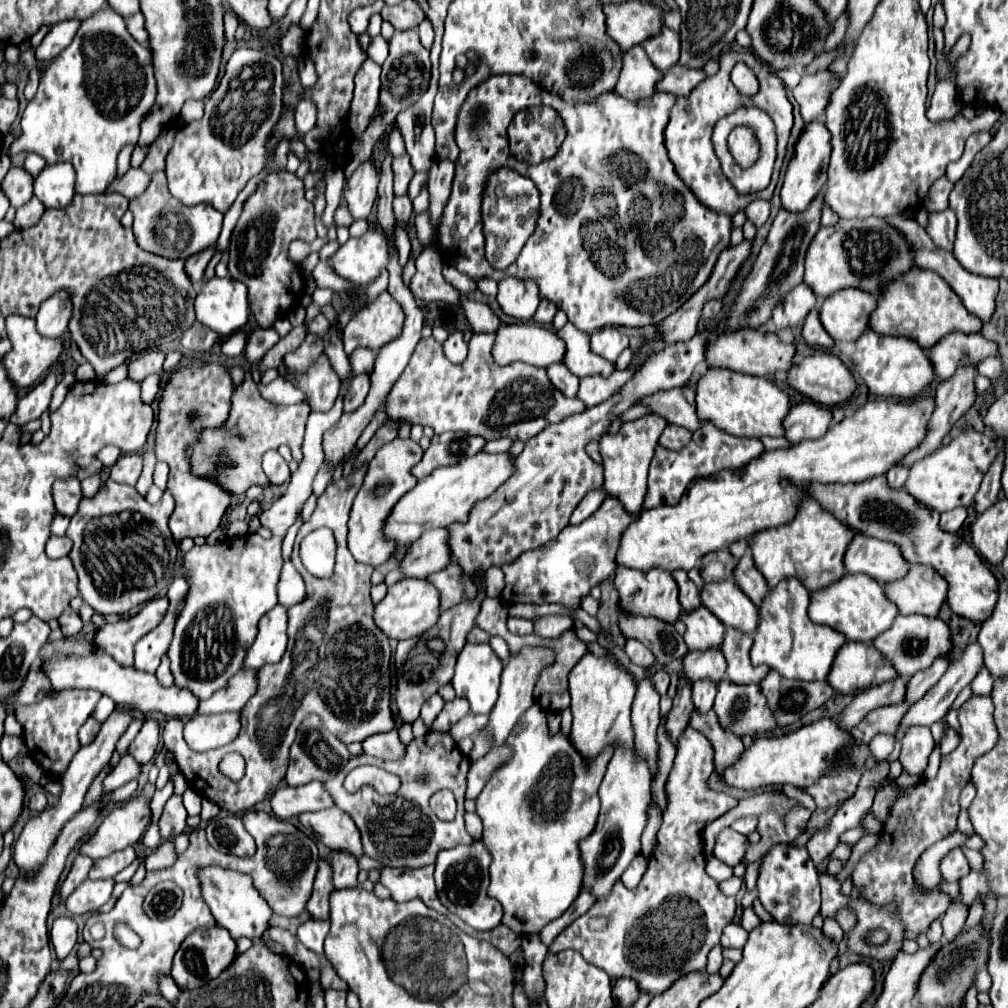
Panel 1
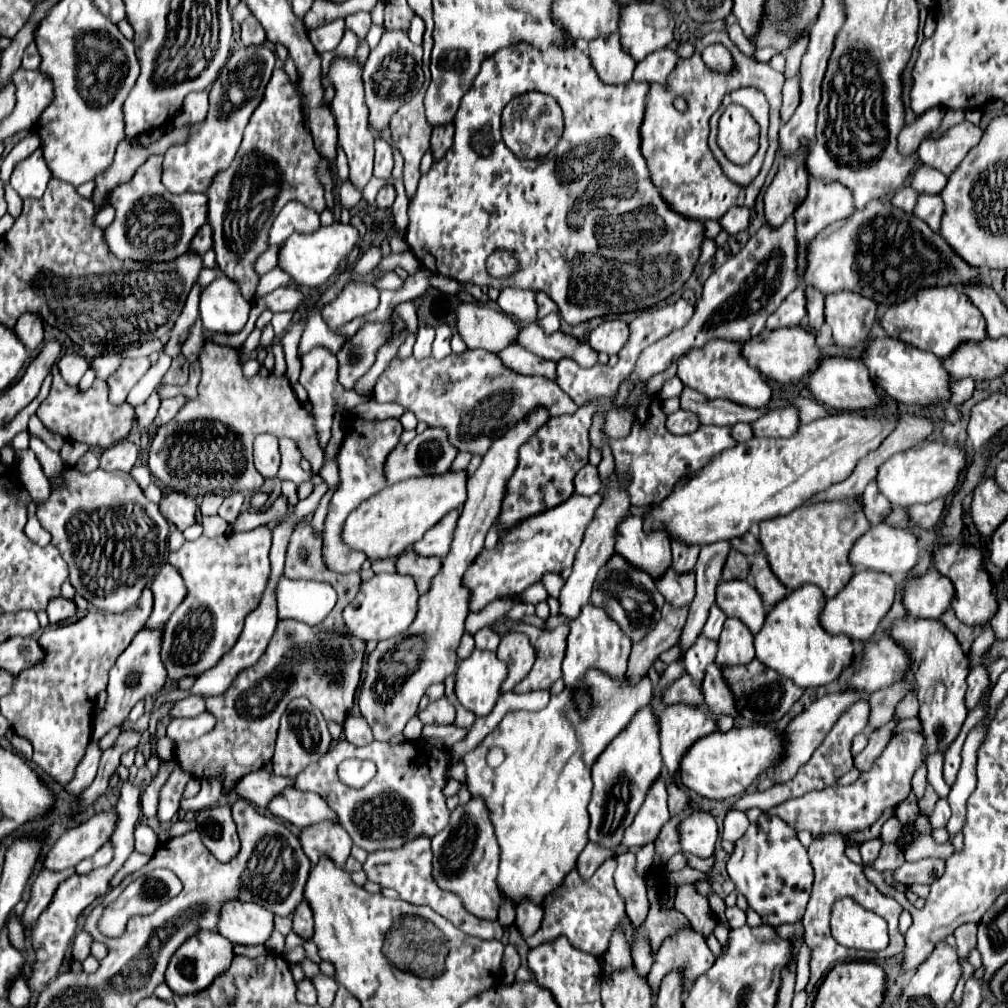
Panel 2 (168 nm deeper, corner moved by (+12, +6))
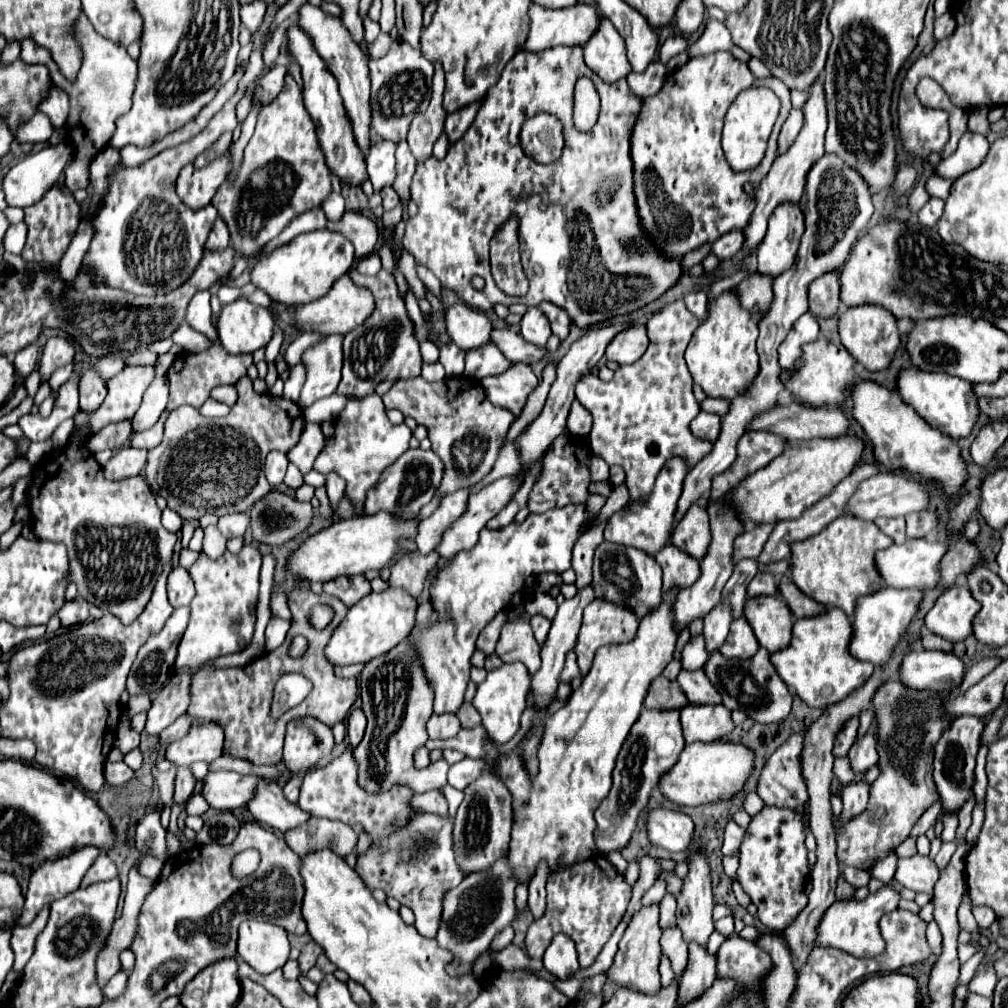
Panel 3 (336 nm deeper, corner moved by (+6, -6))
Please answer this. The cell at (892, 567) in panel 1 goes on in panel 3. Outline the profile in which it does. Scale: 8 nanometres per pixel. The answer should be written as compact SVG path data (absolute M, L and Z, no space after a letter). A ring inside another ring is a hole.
M907 539L901 545L891 545L875 553L875 567L887 587L913 587L913 589L931 589L939 581L937 565L945 555L945 543L929 543L927 539Z

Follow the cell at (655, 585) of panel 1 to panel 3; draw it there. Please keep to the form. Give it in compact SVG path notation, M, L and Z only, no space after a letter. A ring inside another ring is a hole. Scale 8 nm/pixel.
M669 459L667 465L661 469L657 481L655 481L655 489L649 495L645 505L635 505L629 509L623 509L615 515L611 515L607 529L605 529L605 539L611 543L619 543L625 547L635 547L647 555L657 555L663 547L667 547L667 543L671 541L671 533L673 533L673 523L675 523L675 507L677 507L677 499L681 495L681 487L683 487L683 479L685 479L685 463L681 459Z

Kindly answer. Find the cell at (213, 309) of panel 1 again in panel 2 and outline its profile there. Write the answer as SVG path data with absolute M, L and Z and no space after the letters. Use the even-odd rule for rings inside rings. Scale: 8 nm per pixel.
M219 275L201 293L201 319L203 329L213 329L219 333L239 333L249 319L249 301L239 293L237 283L229 277Z

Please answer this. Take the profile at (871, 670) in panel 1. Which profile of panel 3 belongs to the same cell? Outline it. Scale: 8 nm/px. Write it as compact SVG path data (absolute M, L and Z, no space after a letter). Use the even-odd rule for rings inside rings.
M915 649L899 665L899 683L915 691L951 689L963 681L963 661L953 653Z

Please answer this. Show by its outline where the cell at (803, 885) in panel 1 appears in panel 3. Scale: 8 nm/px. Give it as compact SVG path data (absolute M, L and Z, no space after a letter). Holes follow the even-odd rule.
M765 807L757 813L745 833L741 843L741 857L737 869L737 881L743 891L751 897L757 907L759 921L769 931L785 931L803 907L807 907L811 883L809 883L809 861L805 847L805 827L801 815L791 809Z

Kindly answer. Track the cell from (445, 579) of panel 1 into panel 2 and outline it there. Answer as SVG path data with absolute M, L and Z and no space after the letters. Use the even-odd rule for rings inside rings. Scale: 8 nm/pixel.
M405 551L395 559L395 569L401 575L411 575L415 579L417 591L425 593L431 579L441 569L441 557L423 557L415 551Z

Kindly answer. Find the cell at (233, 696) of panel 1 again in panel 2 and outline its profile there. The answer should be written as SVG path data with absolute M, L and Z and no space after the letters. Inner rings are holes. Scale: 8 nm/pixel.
M191 695L191 697L187 697L187 699L177 701L177 703L173 705L173 709L169 711L169 717L171 717L171 719L177 719L177 717L195 717L195 715L203 713L203 709L205 709L203 697Z

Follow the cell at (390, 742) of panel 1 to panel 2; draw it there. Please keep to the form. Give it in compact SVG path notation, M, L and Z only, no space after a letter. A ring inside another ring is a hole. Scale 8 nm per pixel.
M351 713L349 719L345 719L345 723L343 723L343 735L345 735L345 739L349 743L359 745L359 747L373 741L373 733L369 731L369 725L357 713Z

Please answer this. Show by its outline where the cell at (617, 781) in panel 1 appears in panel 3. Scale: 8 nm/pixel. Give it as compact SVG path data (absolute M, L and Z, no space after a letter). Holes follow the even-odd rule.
M655 709L641 711L639 719L631 727L623 743L623 749L617 757L611 791L595 811L595 821L597 821L595 843L601 853L621 849L625 843L629 843L637 827L637 819L641 811L649 805L651 791L659 785L659 779L673 767L683 747L685 747L685 741L683 741L681 723L679 723L679 711L675 709L673 711L655 711Z

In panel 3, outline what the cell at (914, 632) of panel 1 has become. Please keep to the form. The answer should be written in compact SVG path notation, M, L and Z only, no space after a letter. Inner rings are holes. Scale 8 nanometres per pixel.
M963 715L951 721L951 725L943 731L943 735L939 737L933 753L933 779L943 803L945 811L953 811L959 809L967 797L971 795L971 787L975 783L973 779L973 769L975 769L975 755L979 749L979 741L981 741L981 731L983 731L983 723L979 717L971 717L971 715Z

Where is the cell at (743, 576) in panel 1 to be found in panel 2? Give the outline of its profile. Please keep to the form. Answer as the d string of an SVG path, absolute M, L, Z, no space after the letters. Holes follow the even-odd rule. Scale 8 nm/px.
M763 551L755 553L755 559L751 563L751 575L753 575L753 579L755 579L753 583L755 583L757 591L763 595L763 601L767 607L777 605L787 595L785 585L773 575L767 555Z

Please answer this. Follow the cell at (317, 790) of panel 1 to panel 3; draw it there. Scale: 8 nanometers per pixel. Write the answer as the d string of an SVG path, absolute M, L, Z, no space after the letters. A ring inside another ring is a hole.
M215 771L205 777L203 797L215 809L223 809L223 811L243 809L255 797L259 779L267 779L267 783L275 783L275 779L269 777L239 775L233 771Z

